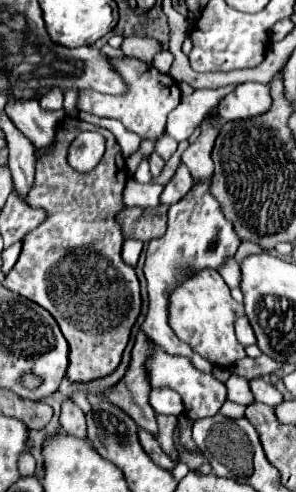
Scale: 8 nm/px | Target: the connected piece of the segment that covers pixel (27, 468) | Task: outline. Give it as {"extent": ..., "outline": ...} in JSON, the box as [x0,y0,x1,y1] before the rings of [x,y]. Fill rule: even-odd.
{"extent":[18,453,36,476],"outline":[[[23,453],[23,456],[18,460],[18,470],[21,476],[33,476],[36,470],[36,460],[35,458],[29,453]]]}

